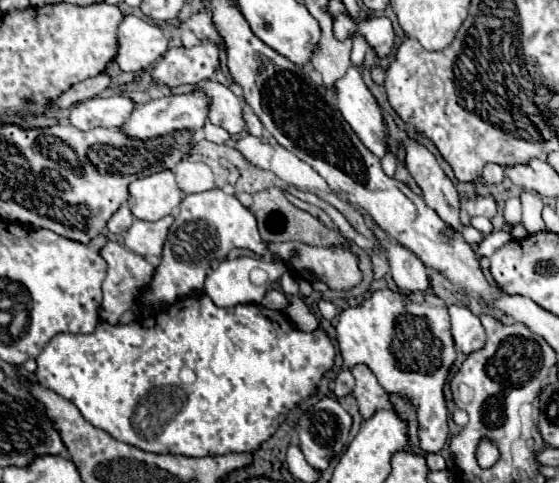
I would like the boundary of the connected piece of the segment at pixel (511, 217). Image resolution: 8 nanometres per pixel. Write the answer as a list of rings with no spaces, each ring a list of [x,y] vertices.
[[[509,199],[505,205],[505,223],[507,225],[517,225],[521,223],[521,201],[519,199]]]

